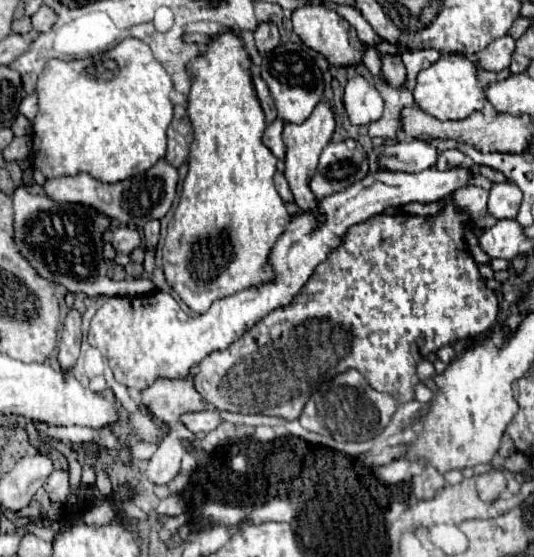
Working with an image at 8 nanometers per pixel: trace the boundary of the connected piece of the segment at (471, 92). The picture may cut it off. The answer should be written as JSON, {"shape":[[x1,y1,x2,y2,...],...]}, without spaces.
{"shape":[[446,56,440,58,432,68,426,68,416,78,414,88,414,102,420,106,422,112,438,118,438,120,462,120,476,110,484,108,484,92,476,78,474,64,464,56]]}

